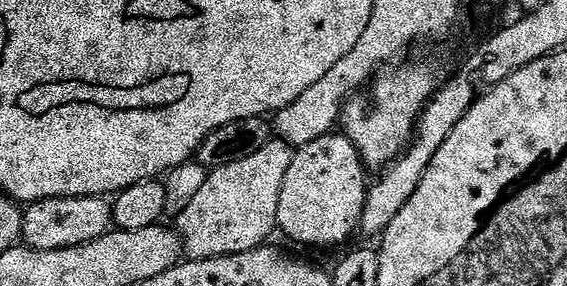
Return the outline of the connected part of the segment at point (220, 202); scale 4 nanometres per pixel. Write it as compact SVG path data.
M272 138L252 156L224 163L210 171L192 202L175 218L184 253L193 260L213 259L264 245L278 227L276 218L281 184L293 154L294 149L287 142Z

